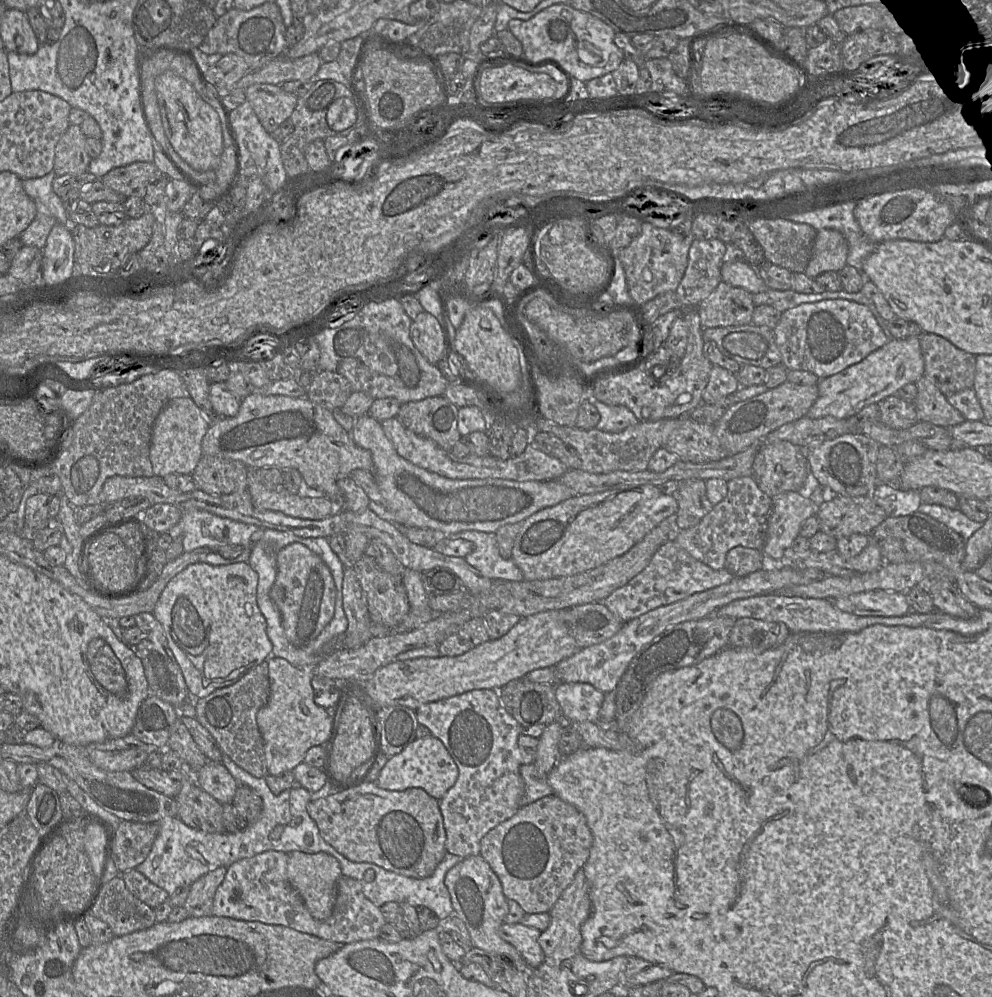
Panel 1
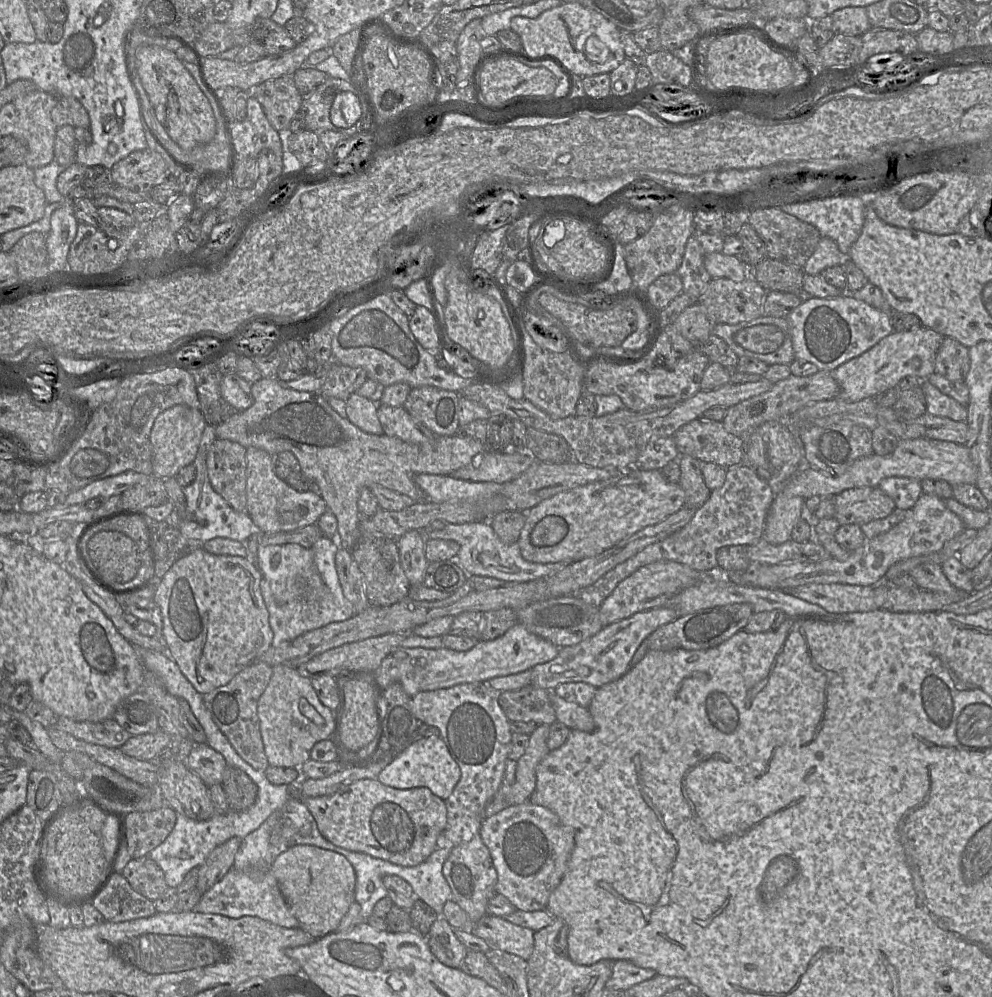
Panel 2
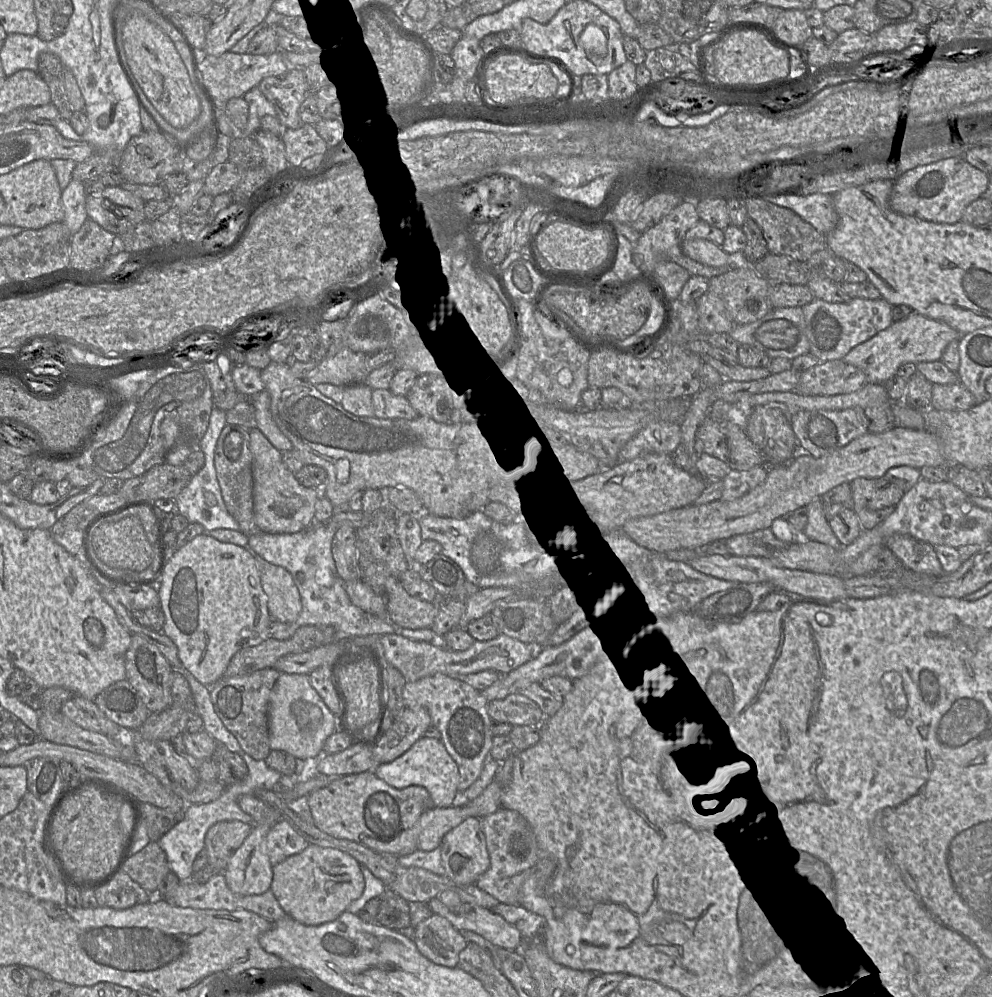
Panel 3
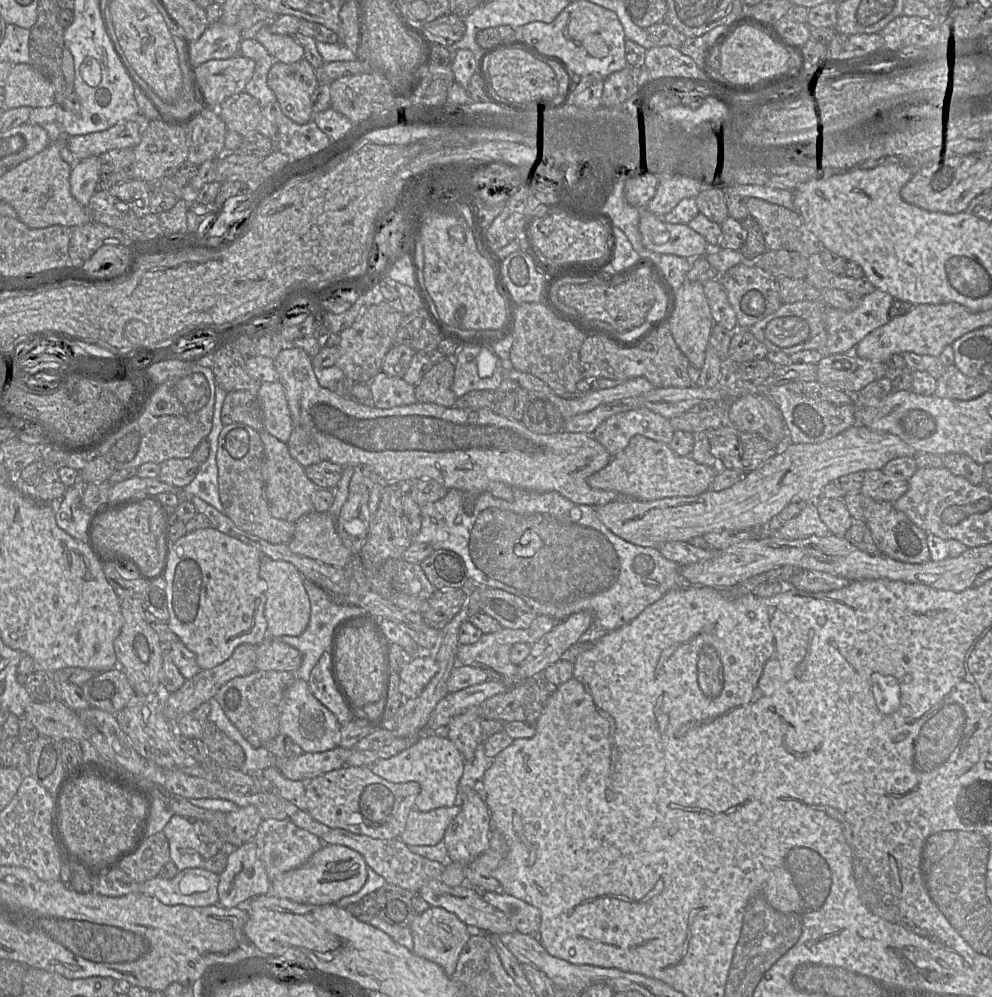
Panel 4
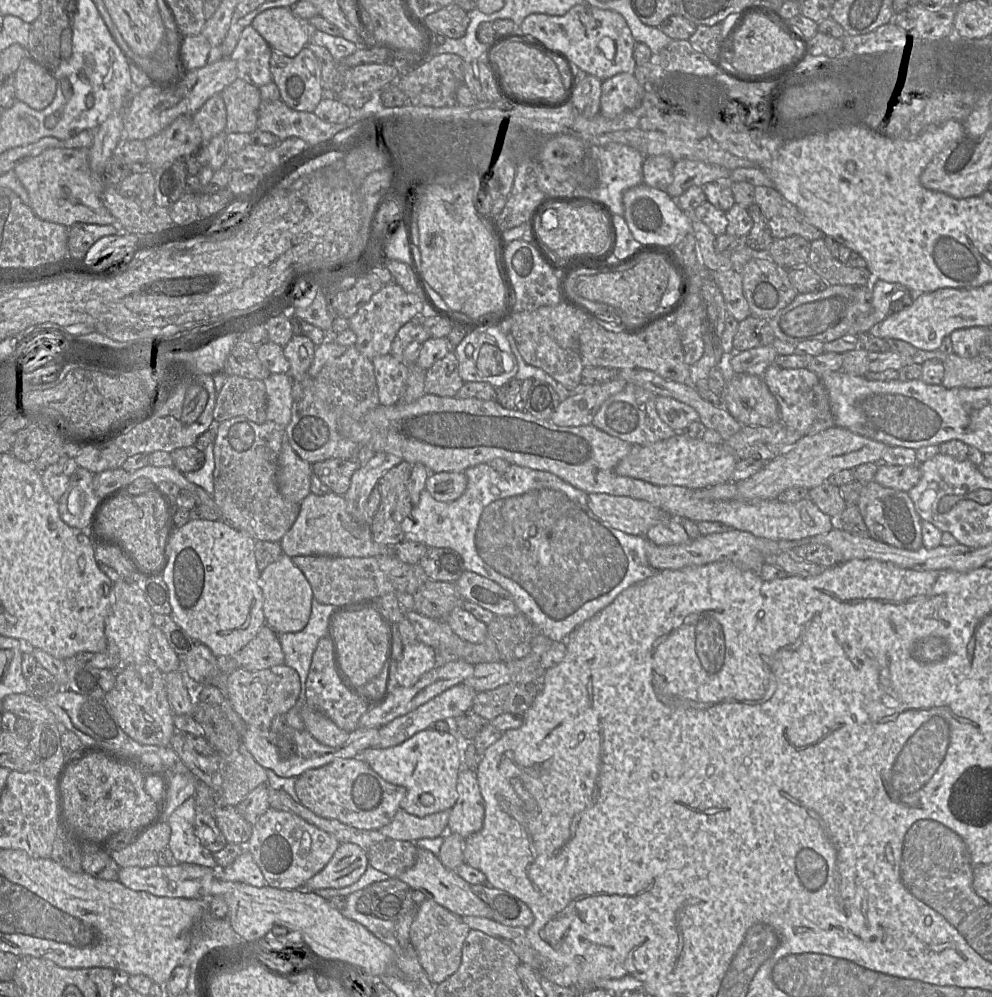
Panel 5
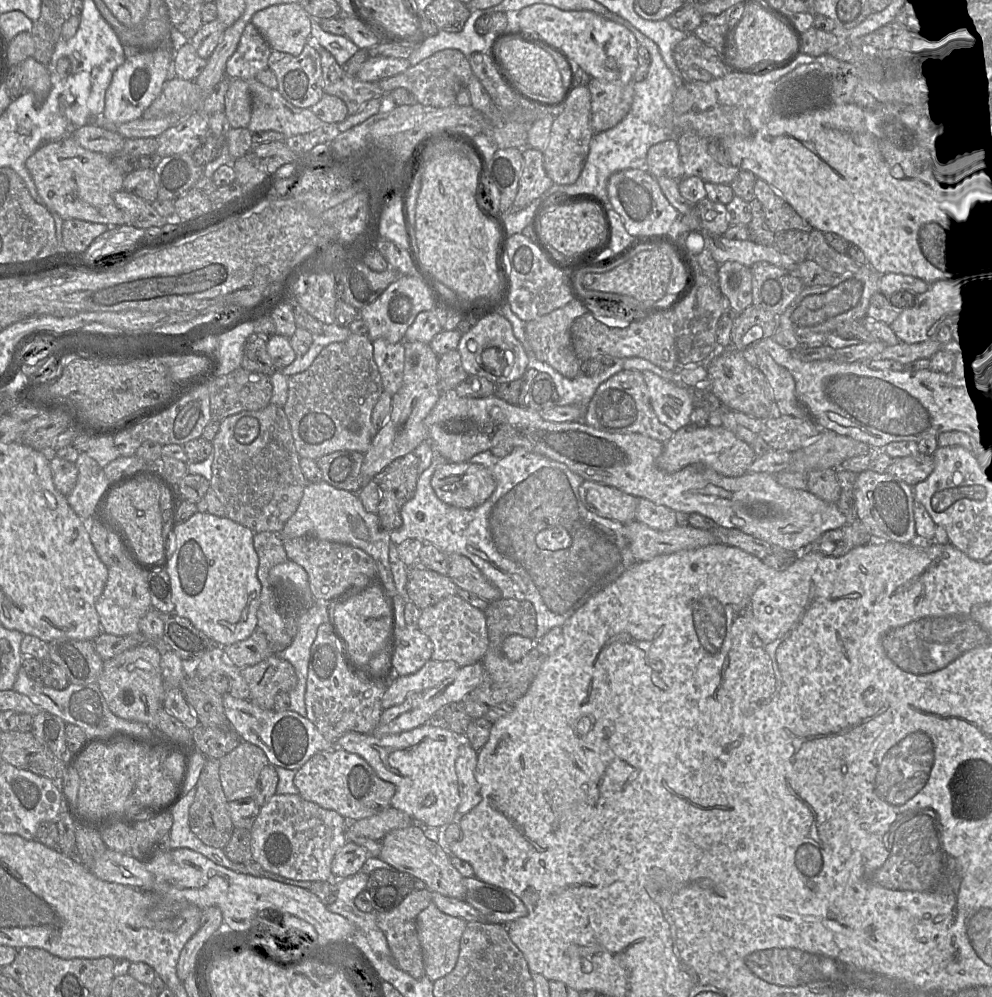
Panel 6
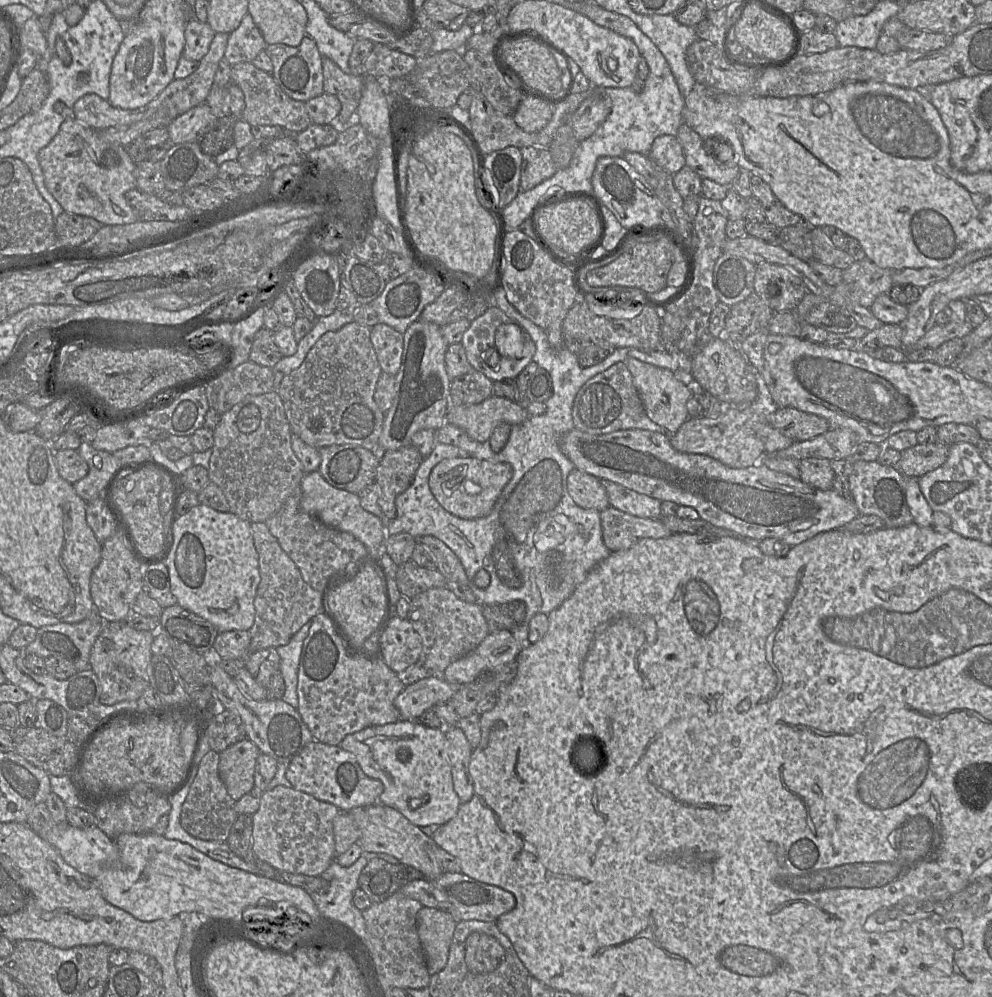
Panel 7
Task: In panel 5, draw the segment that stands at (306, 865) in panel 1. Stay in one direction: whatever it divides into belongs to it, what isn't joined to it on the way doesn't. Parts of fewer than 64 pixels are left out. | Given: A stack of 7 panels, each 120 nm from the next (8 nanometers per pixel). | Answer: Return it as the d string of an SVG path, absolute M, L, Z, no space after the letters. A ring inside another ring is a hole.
M341 843L327 865L296 890L313 892L323 888L350 886L359 880L367 866L367 856L358 845Z

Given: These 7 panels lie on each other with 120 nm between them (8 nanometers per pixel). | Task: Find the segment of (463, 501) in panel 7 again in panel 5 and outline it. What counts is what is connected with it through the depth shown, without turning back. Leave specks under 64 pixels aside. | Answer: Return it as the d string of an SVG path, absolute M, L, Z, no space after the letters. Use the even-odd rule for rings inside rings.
M465 472L430 473L425 489L440 502L457 500L466 490L467 478Z

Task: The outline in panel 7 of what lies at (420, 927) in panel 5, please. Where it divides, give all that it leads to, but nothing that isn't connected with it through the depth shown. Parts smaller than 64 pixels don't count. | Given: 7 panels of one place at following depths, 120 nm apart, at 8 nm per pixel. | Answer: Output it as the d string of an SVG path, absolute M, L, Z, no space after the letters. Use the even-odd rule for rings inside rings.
M423 906L417 913L417 933L430 976L446 966L456 924L446 910Z

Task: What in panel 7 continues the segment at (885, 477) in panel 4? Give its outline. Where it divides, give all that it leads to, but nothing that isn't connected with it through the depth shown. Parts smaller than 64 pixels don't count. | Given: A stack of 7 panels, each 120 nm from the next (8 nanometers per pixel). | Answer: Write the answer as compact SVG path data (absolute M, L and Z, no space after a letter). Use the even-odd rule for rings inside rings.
M936 441L932 444L916 444L901 452L896 466L905 478L920 478L942 466L949 453L949 446Z

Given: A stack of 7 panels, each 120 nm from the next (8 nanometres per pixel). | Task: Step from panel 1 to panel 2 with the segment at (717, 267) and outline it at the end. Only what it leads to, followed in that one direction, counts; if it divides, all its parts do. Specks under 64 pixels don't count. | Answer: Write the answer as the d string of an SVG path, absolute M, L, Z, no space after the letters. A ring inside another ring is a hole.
M695 229L688 238L682 263L677 274L683 283L683 292L698 299L712 277L704 266L704 257L709 253L722 252L724 236L722 234L707 234Z

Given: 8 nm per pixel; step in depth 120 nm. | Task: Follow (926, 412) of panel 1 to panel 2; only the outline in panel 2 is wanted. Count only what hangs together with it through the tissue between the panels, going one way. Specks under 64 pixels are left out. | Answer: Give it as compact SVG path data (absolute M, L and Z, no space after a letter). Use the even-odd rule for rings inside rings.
M923 380L921 382L921 388L926 398L927 413L958 422L966 422L968 418L967 406L943 394L928 380Z

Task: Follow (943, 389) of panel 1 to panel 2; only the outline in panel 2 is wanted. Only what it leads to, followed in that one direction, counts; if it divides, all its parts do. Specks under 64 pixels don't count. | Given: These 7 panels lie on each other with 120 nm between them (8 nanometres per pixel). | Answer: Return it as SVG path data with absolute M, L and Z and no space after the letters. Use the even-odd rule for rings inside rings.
M944 337L936 353L934 372L950 381L964 382L970 369L969 348Z

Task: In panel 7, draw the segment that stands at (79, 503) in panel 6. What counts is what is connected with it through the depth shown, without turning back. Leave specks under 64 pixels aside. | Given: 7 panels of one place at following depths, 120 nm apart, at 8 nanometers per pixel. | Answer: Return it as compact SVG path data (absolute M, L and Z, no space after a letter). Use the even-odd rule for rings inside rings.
M81 442L77 450L88 464L88 473L73 486L76 493L87 503L100 497L118 464L112 453L97 450L91 443Z

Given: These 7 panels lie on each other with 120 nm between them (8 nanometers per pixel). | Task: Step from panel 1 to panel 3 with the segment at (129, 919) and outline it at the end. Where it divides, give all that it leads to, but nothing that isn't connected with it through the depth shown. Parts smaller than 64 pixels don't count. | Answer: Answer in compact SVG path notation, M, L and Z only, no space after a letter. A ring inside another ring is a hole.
M119 872L110 883L94 890L98 906L126 909L149 902L150 894L124 872Z

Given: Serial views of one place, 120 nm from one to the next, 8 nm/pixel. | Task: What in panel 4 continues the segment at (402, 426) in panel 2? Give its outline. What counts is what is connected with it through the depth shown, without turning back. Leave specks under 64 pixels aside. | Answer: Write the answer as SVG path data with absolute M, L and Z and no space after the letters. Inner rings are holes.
M383 371L373 377L369 387L373 406L377 408L388 409L417 402L415 386L408 384L403 378L388 376Z

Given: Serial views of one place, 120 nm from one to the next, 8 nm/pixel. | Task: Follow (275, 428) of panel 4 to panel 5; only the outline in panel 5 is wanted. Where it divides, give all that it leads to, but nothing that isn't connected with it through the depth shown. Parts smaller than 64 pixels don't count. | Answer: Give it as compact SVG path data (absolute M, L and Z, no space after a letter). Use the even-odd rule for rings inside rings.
M289 373L270 374L264 381L267 399L267 420L286 428L292 415L292 383Z

